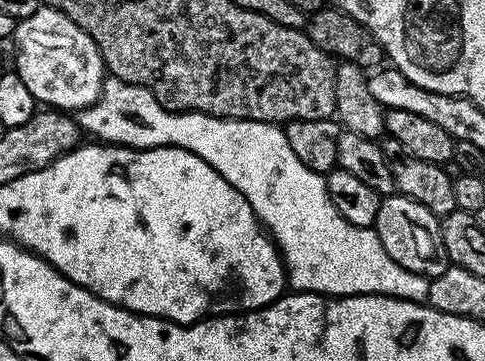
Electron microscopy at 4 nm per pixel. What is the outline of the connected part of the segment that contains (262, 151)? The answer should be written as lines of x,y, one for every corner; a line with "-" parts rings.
107,76
94,105
77,110
76,120
83,134
92,136
107,145
125,145
131,149
187,149
215,171
252,207
263,229
270,234
286,265
286,279
291,290
299,293
321,293
328,297
352,295
384,295
405,301
426,303
430,300
430,278
416,271
408,271
384,251
384,243
374,234
373,228
356,227
336,211
326,190
325,176
300,163
296,151
288,147
285,128
269,121
231,121
228,117
209,117
207,113
174,113
164,109
150,89
129,85
120,79

